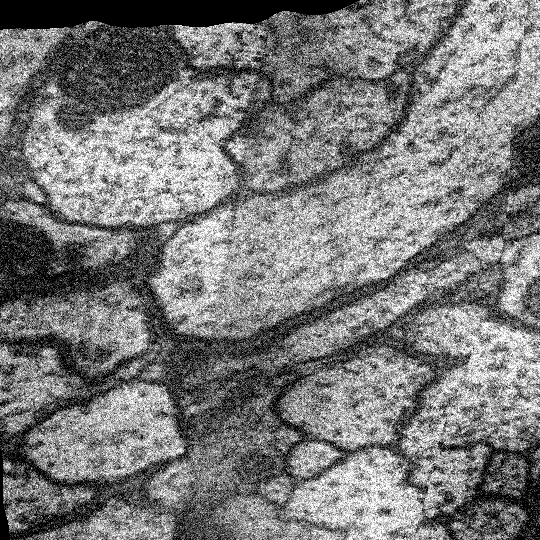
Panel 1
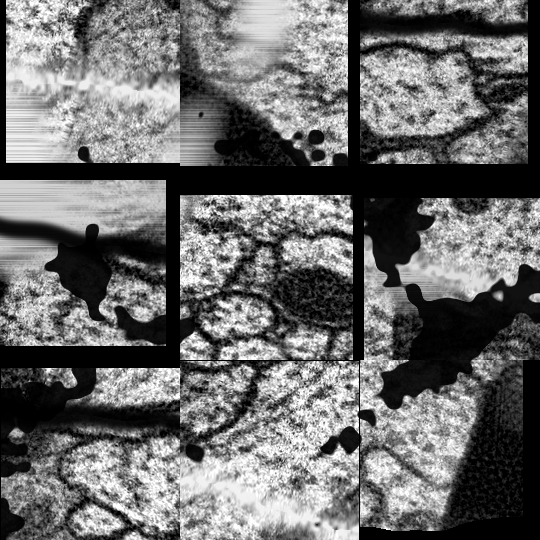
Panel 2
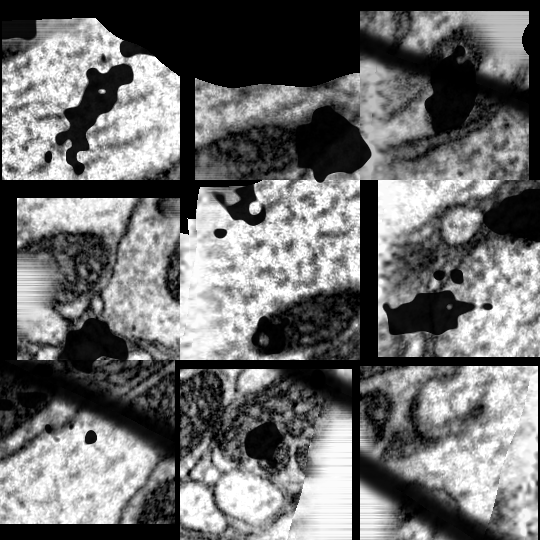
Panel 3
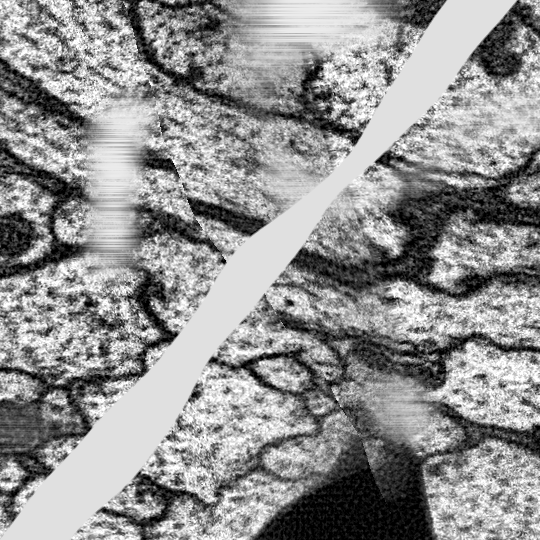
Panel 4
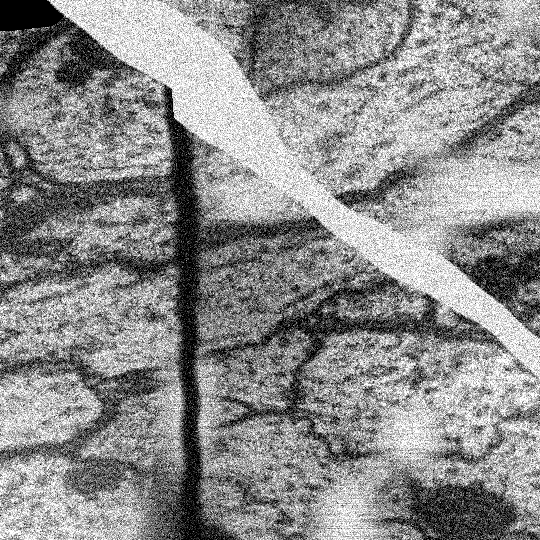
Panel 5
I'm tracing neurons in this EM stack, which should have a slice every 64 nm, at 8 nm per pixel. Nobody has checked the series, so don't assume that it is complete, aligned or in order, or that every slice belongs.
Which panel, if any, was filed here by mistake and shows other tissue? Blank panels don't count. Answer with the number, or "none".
3

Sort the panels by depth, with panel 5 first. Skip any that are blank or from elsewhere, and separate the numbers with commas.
5, 2, 4, 1

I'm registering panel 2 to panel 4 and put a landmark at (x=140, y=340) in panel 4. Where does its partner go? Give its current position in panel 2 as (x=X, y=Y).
(x=11, y=333)

